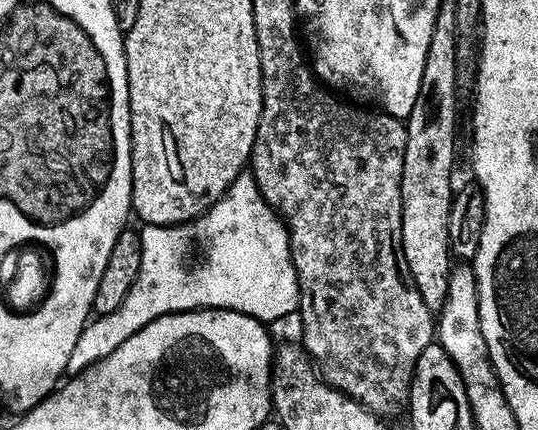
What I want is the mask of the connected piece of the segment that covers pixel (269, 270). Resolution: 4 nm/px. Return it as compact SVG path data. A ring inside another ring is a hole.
M250 173L238 175L225 194L198 219L190 223L180 223L177 227L148 223L139 231L139 236L141 273L137 273L137 281L133 281L129 297L125 297L125 301L121 301L121 305L113 309L113 313L92 318L84 325L83 332L77 337L77 345L73 345L73 353L69 353L69 365L66 369L68 376L79 375L89 365L101 361L101 357L109 357L109 353L113 353L113 349L117 349L121 341L133 337L137 329L169 313L220 307L226 311L245 313L264 325L271 325L274 319L296 314L299 305L299 282L291 260L291 239L287 236L287 225L267 204L261 189L257 189L254 175ZM195 239L203 243L203 251L207 256L196 267L187 267L187 254L190 253Z

